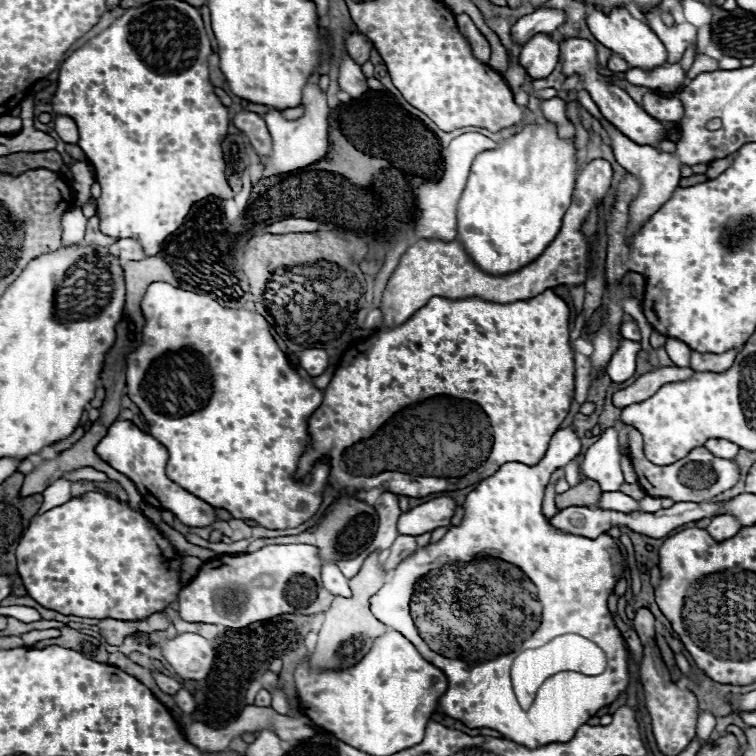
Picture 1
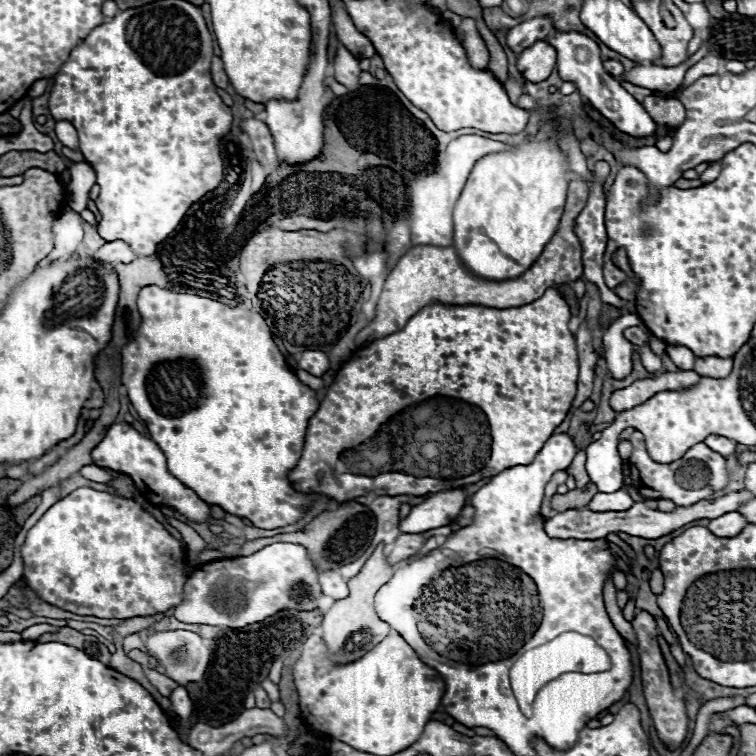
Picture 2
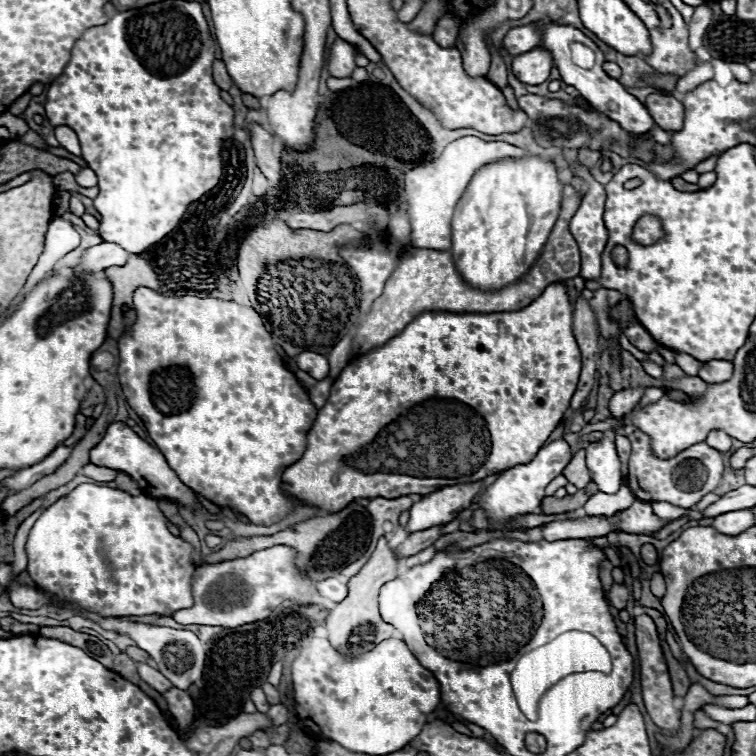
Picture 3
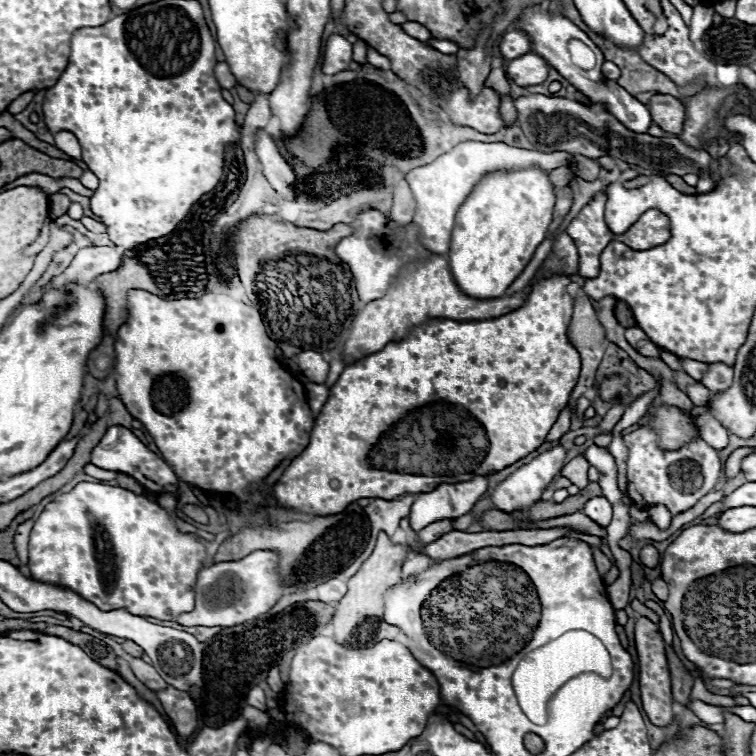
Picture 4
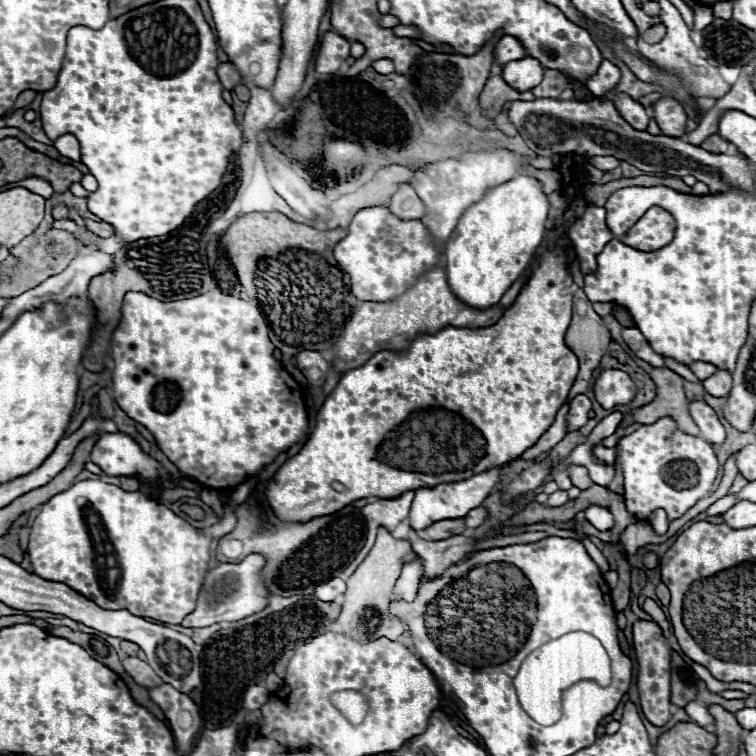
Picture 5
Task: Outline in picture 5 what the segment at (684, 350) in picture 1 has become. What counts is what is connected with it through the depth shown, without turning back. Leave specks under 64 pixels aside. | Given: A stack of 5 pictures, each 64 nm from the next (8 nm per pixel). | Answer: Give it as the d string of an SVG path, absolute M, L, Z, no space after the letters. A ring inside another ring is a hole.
M696 362L696 364L690 364L690 370L700 378L700 380L706 380L708 376L716 374L716 366L714 364L708 364L708 362Z

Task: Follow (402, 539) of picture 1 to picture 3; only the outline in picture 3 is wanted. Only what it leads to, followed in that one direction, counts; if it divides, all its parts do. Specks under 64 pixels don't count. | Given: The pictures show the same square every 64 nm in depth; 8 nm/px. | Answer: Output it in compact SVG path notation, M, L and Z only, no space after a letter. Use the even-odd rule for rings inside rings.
M432 526L432 528L426 528L426 530L420 530L420 532L410 534L410 536L396 548L396 554L398 554L400 558L418 554L420 550L432 546L432 544L440 538L442 528L444 528L444 526Z

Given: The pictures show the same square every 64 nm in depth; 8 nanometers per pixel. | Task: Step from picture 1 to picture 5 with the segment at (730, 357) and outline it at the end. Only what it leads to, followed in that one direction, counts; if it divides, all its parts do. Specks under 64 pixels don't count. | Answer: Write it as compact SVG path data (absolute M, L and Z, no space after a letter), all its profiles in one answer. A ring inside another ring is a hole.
M718 370L714 376L706 378L702 384L704 384L708 394L722 398L722 396L728 396L728 392L732 388L732 376L726 370Z

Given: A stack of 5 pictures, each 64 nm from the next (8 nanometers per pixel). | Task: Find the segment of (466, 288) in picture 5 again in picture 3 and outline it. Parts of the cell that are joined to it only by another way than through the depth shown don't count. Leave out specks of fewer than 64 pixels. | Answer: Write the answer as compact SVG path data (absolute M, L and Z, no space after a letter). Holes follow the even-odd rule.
M536 156L522 160L502 160L496 164L486 164L476 172L468 184L460 204L456 206L452 220L452 258L464 282L472 288L484 288L484 292L496 292L506 288L510 282L516 282L532 262L538 258L538 252L548 240L548 234L556 222L560 210L560 194L564 184L558 182L556 166Z

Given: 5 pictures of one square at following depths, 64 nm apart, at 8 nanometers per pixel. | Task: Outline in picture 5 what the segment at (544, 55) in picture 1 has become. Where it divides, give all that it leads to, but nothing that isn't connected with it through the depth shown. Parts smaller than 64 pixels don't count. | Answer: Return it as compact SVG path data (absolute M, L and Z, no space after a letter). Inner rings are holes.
M532 58L514 60L502 68L504 82L518 92L532 90L534 86L538 86L542 82L542 76L544 76L544 66Z

